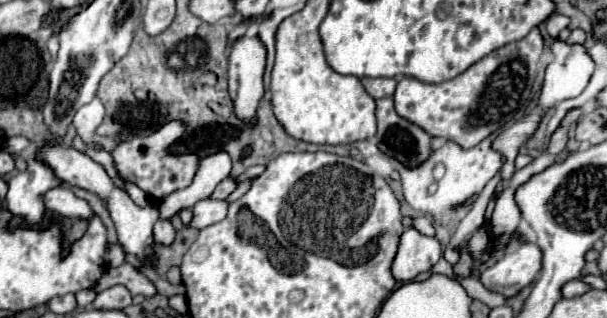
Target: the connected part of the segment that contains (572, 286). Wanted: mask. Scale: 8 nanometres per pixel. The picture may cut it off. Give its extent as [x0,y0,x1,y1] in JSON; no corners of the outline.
[563,279,591,299]

